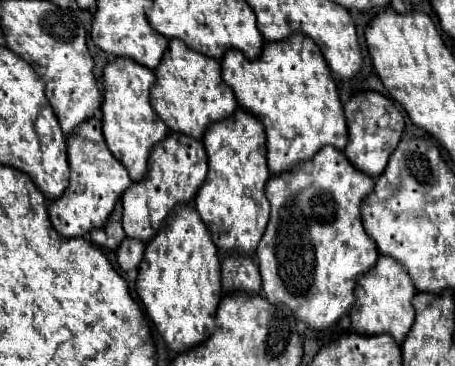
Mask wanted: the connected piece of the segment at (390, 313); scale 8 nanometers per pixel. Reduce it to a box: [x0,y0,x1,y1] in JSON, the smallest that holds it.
[350,256,416,344]

